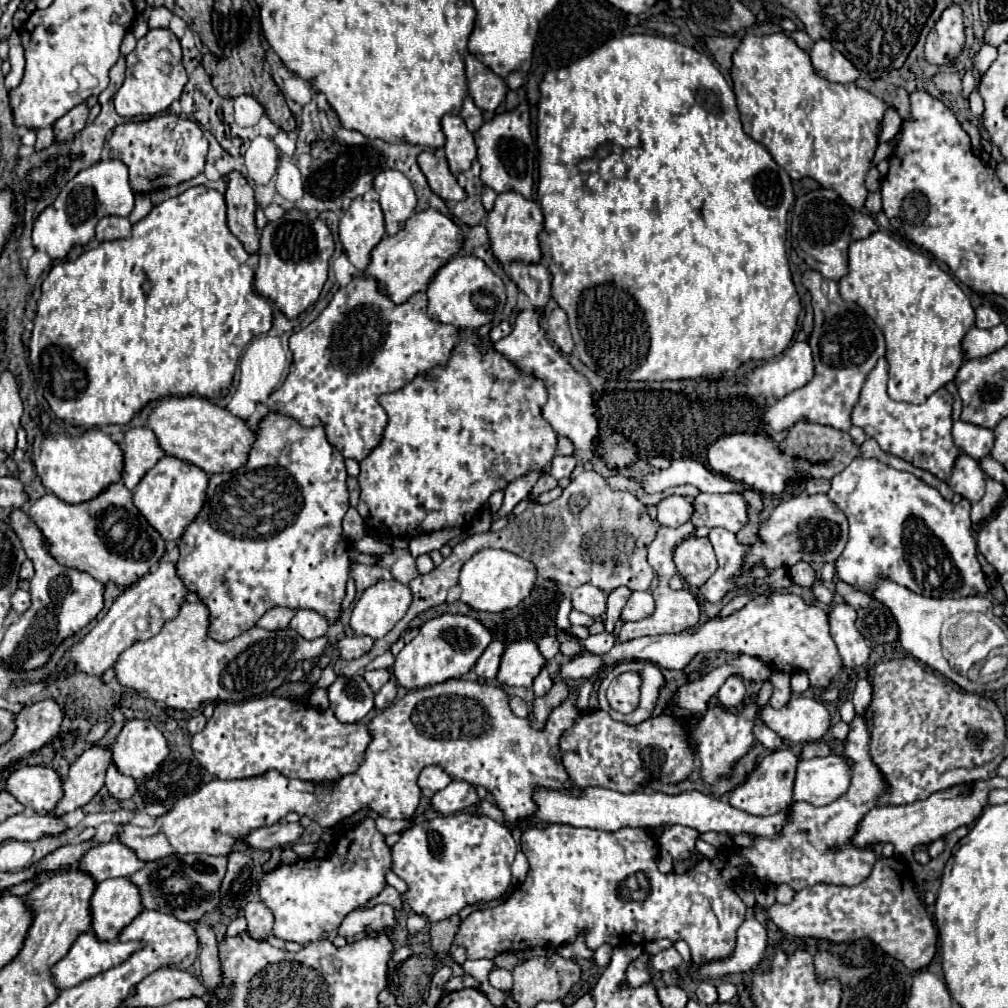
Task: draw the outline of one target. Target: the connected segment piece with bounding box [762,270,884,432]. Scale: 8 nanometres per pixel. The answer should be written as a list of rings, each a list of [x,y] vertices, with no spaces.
[[[810,270],[804,272],[802,286],[808,288],[808,292],[812,294],[814,330],[808,344],[814,354],[816,372],[806,386],[794,390],[792,394],[786,394],[774,406],[770,406],[764,412],[762,422],[768,424],[772,432],[790,430],[800,420],[848,432],[852,428],[850,412],[852,406],[858,402],[860,388],[876,360],[884,356],[884,336],[882,330],[858,304],[842,300],[836,280],[828,280],[820,272]]]

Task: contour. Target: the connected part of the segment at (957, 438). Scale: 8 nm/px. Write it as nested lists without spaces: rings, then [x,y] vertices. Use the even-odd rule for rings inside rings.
[[[964,420],[954,422],[952,436],[954,436],[954,444],[960,448],[960,452],[964,452],[976,460],[988,456],[992,450],[992,442],[994,442],[992,430],[964,422]]]

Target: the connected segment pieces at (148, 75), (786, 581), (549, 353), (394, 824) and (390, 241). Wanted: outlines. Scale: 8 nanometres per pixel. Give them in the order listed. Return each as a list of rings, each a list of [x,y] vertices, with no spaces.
[[[168,28],[150,30],[138,40],[136,48],[126,56],[126,80],[114,96],[116,112],[124,118],[134,116],[154,116],[170,108],[174,100],[180,98],[186,84],[186,74],[182,66],[182,52],[178,38]]]
[[[778,566],[778,568],[768,570],[768,574],[764,578],[754,578],[754,582],[748,588],[752,588],[752,586],[770,586],[774,592],[780,592],[784,588],[790,588],[792,580],[788,576],[788,568]]]
[[[522,310],[516,318],[516,324],[512,328],[512,334],[494,342],[494,350],[502,356],[506,356],[506,360],[510,360],[520,372],[534,376],[538,380],[544,382],[546,390],[548,390],[548,400],[542,406],[542,416],[544,420],[560,434],[566,436],[574,442],[574,446],[578,448],[578,458],[588,462],[594,458],[592,454],[592,440],[596,436],[598,430],[598,420],[596,420],[596,408],[594,408],[594,400],[592,400],[592,390],[588,386],[588,380],[578,374],[568,360],[558,354],[552,344],[546,340],[544,330],[540,328],[540,320],[542,314],[534,312],[534,310]]]
[[[382,816],[376,818],[376,828],[384,836],[394,834],[394,832],[402,832],[406,826],[408,826],[406,820],[390,820],[390,818],[382,818]]]
[[[424,210],[412,214],[400,232],[396,232],[394,236],[384,236],[380,240],[380,244],[370,254],[370,264],[364,272],[360,272],[360,276],[386,284],[388,298],[394,304],[404,304],[412,294],[426,290],[434,272],[458,254],[462,238],[464,236],[460,228],[438,210]]]

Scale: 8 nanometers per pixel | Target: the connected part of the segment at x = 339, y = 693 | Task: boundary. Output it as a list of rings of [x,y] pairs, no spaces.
[[[360,674],[352,678],[338,676],[328,688],[328,698],[340,722],[360,722],[374,708],[374,692]]]

